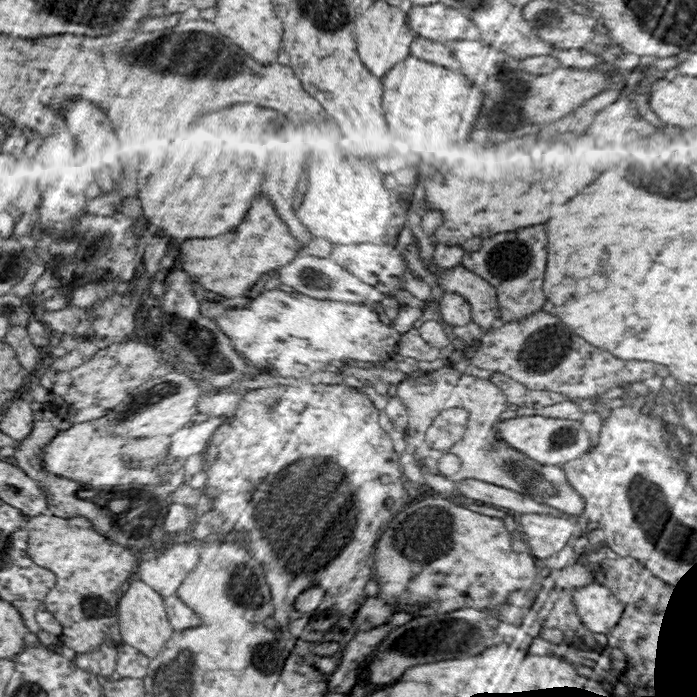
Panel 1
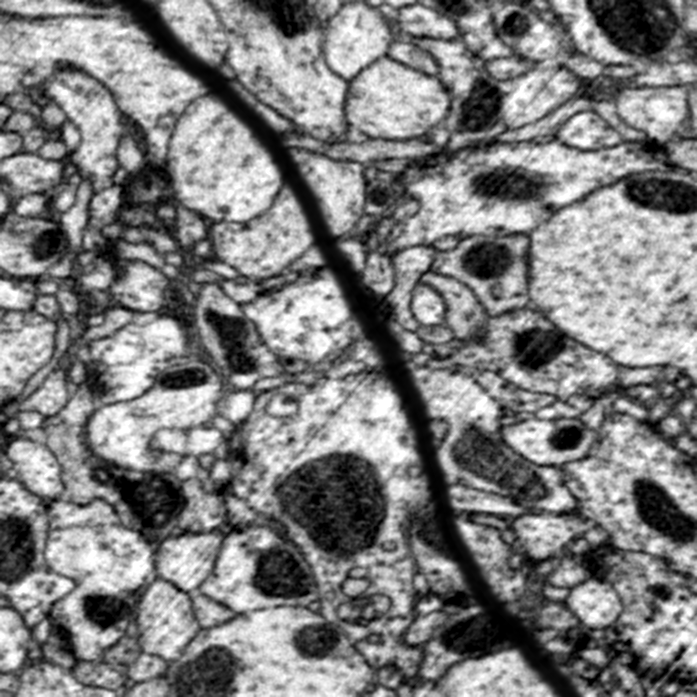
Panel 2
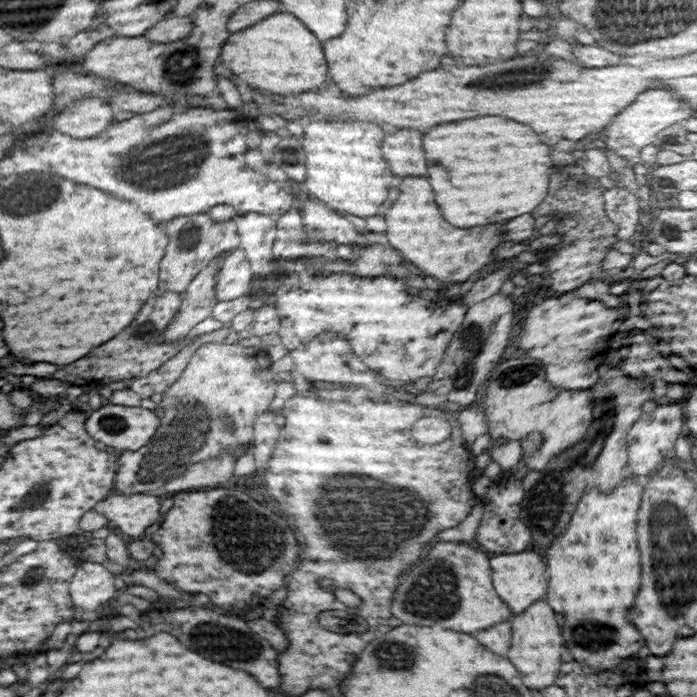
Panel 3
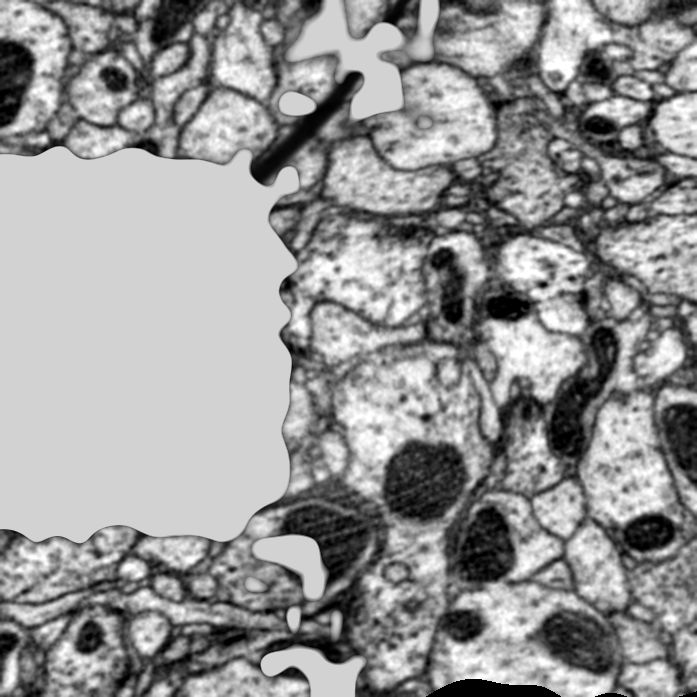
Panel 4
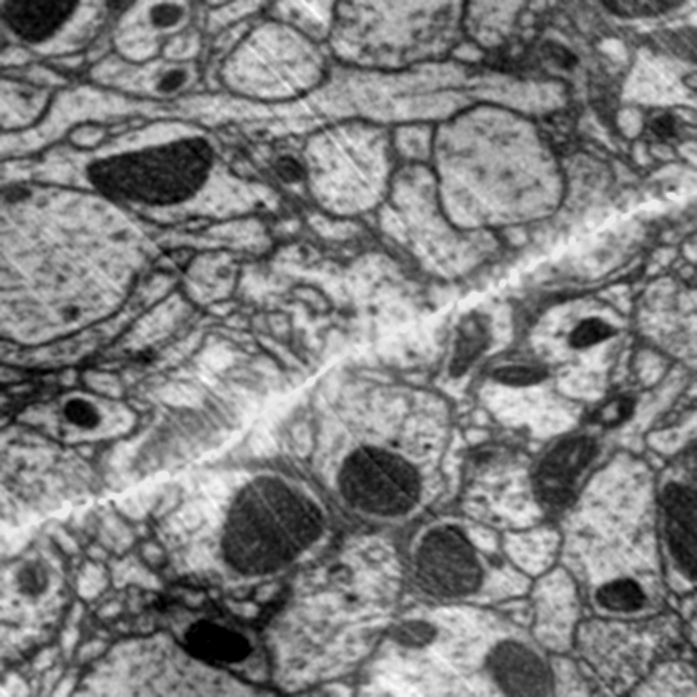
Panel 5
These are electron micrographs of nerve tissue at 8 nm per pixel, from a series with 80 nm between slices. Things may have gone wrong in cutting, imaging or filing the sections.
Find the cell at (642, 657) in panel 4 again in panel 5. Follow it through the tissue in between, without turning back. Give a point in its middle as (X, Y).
(571, 689)

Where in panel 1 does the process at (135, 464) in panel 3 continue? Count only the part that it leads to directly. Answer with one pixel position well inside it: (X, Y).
(484, 458)

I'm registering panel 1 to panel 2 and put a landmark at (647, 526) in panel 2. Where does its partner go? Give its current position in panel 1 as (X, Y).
(645, 533)

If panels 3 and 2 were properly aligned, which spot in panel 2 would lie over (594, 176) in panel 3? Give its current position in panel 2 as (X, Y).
(127, 168)

